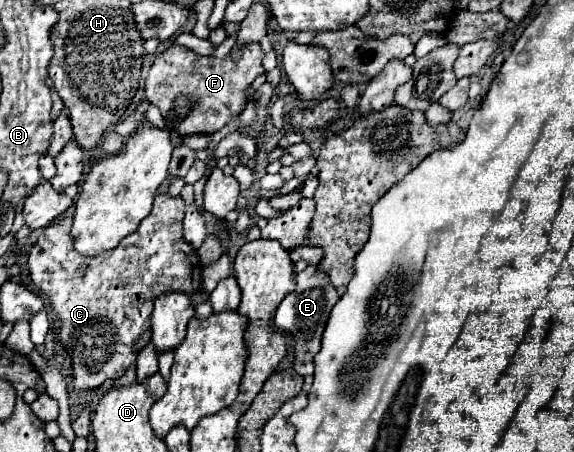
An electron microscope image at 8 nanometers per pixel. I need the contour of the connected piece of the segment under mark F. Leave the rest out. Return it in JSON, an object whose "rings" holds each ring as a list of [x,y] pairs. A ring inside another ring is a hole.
{"rings":[[[259,42],[243,44],[241,46],[241,58],[231,60],[229,56],[225,58],[213,58],[213,56],[199,56],[193,50],[171,44],[163,54],[159,54],[149,70],[149,76],[145,80],[145,98],[161,108],[161,114],[171,114],[173,112],[173,102],[177,96],[191,96],[195,102],[195,108],[191,114],[183,120],[177,122],[177,130],[183,136],[191,134],[215,134],[221,130],[233,116],[237,116],[245,108],[245,90],[251,86],[251,82],[263,74],[261,58],[263,50]]]}

